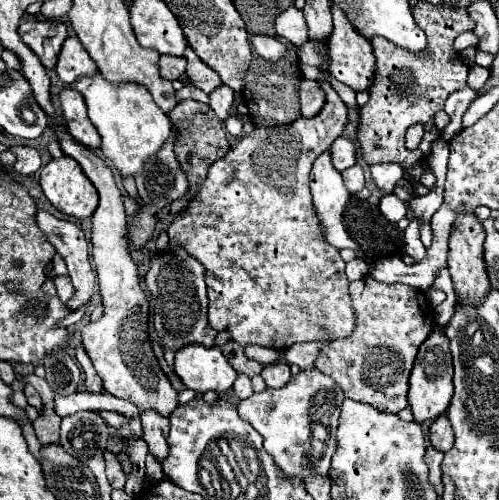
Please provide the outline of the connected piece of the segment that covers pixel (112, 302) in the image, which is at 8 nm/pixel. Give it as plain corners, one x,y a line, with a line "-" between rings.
64,126
56,128
60,138
60,146
66,156
72,156
96,186
100,194
100,204
92,216
92,258
98,272
100,294
104,302
104,316
98,322
90,322
82,328
82,344
86,354
90,356
98,376
102,378
104,390
112,396
132,400
134,404
142,406
142,410
154,408
160,414
168,416
176,406
176,390
170,386
168,378
160,370
156,356
150,346
148,338
148,298
140,288
136,264
130,258
130,244
128,244
128,216
124,210
122,194
114,182
112,170
106,166
102,158
90,152
86,146
78,144

